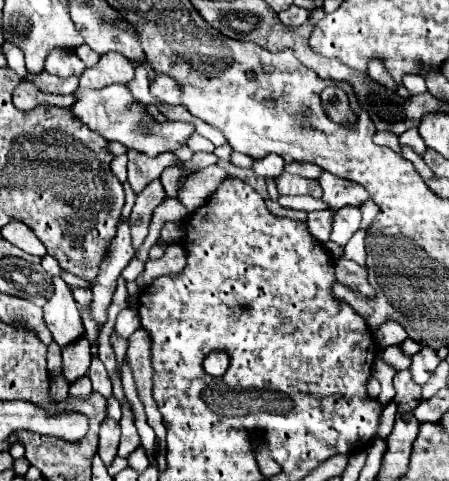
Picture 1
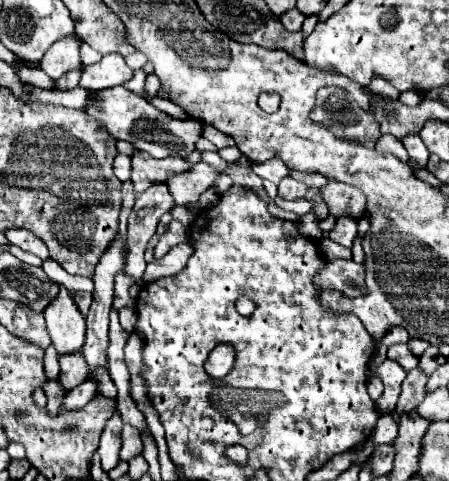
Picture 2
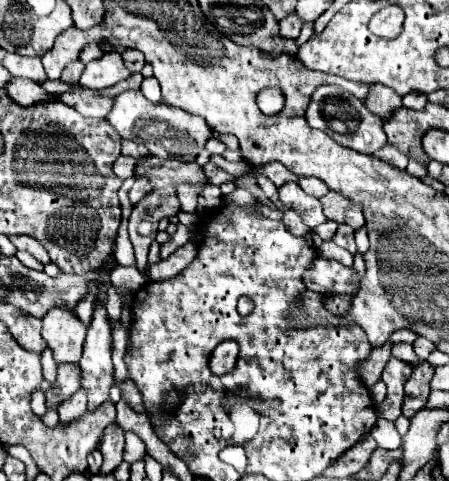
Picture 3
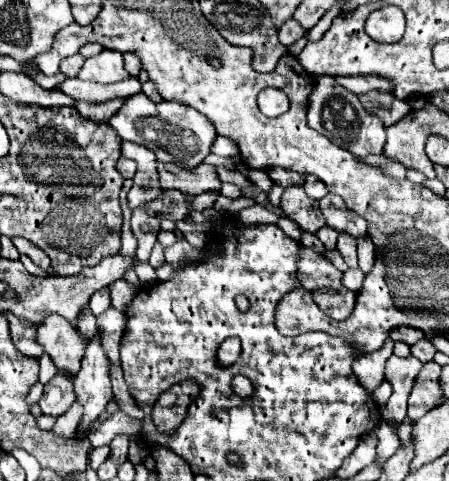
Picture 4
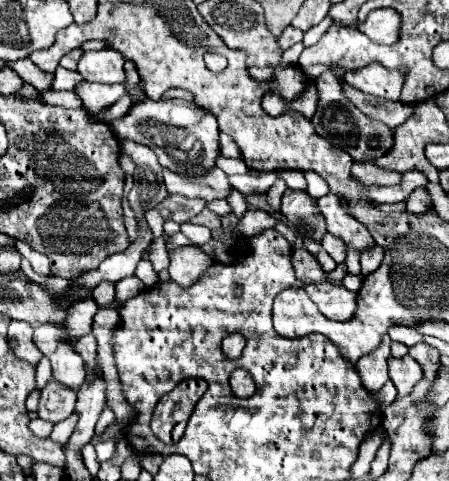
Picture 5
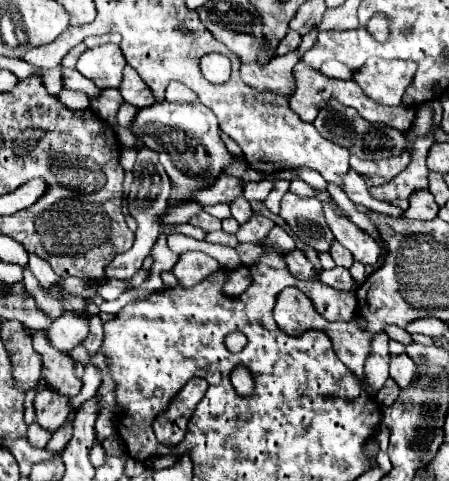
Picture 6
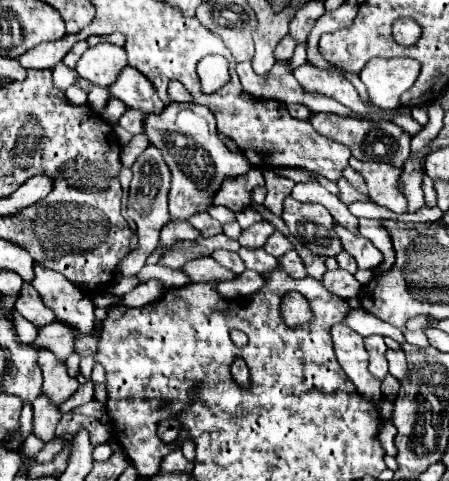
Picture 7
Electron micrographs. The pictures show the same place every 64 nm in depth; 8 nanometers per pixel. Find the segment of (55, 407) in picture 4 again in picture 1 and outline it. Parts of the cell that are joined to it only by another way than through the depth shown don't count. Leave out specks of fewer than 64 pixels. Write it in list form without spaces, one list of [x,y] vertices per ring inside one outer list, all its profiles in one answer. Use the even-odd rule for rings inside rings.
[[[86,336],[76,340],[74,344],[68,344],[62,348],[62,360],[64,360],[64,376],[68,382],[76,380],[76,376],[84,376],[90,366],[90,342]]]

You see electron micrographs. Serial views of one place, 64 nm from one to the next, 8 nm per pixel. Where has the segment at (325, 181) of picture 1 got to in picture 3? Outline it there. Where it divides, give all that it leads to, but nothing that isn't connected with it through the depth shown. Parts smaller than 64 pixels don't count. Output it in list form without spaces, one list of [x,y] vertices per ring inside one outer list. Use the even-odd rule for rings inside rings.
[[[332,190],[326,196],[322,196],[320,202],[324,206],[326,218],[332,218],[336,222],[346,222],[352,228],[360,228],[364,224],[360,202],[354,202],[354,200],[346,198],[344,194],[332,192]]]

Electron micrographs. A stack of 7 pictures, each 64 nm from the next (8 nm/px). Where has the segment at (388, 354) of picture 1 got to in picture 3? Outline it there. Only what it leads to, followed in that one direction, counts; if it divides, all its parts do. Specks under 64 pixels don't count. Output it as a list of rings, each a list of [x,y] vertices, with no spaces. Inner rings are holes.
[[[394,344],[392,346],[392,356],[398,360],[404,360],[408,364],[418,364],[418,356],[412,350],[412,344]]]

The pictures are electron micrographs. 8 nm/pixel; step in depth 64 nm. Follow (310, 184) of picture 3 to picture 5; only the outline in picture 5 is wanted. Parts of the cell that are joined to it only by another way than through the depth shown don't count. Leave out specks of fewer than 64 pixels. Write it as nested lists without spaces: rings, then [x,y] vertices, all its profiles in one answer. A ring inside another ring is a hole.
[[[306,172],[304,174],[306,176],[306,180],[308,180],[308,194],[312,196],[312,198],[322,198],[322,196],[326,196],[330,190],[328,190],[328,184],[324,184],[324,180],[320,180],[320,176],[316,176],[314,172]]]

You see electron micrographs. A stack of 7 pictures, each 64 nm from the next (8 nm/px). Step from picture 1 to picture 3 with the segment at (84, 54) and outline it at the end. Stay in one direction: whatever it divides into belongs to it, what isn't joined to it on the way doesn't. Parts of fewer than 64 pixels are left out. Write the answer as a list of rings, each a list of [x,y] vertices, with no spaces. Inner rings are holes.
[[[88,44],[88,46],[84,46],[82,52],[80,52],[80,60],[82,60],[84,64],[88,64],[88,62],[92,62],[92,60],[98,60],[102,54],[104,54],[104,52],[98,48],[98,44]]]

